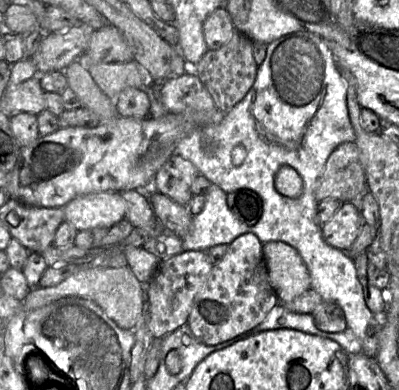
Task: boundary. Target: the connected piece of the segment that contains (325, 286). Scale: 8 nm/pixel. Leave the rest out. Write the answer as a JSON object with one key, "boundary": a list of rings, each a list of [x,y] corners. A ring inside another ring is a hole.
{"boundary":[[[303,31],[286,34],[269,43],[255,82],[244,98],[225,114],[220,124],[189,130],[180,140],[175,154],[192,162],[200,174],[227,193],[228,208],[249,233],[256,235],[263,244],[285,242],[299,252],[310,275],[311,289],[318,292],[323,301],[341,307],[347,328],[353,331],[362,344],[361,353],[376,358],[381,325],[365,302],[353,258],[325,241],[323,225],[318,218],[319,202],[315,198],[319,180],[332,152],[341,144],[353,143],[355,140],[356,134],[347,106],[347,84],[331,49],[318,35]],[[239,145],[245,148],[246,158],[242,164],[235,166],[231,152]],[[282,166],[294,168],[302,177],[301,196],[289,198],[276,190],[275,177]]]}

